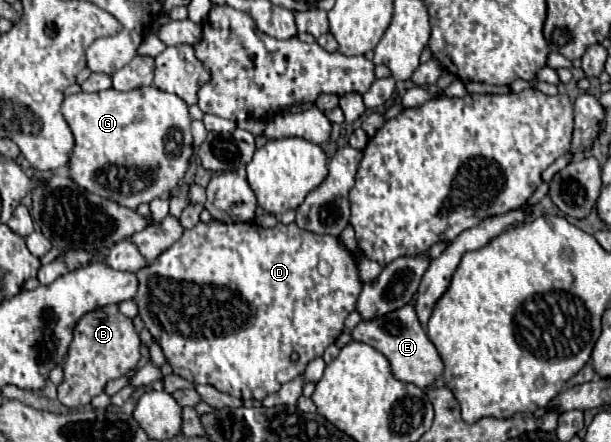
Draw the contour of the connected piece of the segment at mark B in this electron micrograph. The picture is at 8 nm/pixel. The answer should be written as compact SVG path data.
M108 304L84 314L74 328L68 354L62 362L64 380L58 386L58 400L68 408L90 404L94 396L104 392L110 380L120 378L122 374L138 366L140 344L142 342L132 320L118 310L118 304Z

